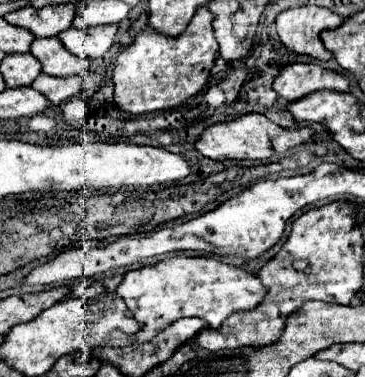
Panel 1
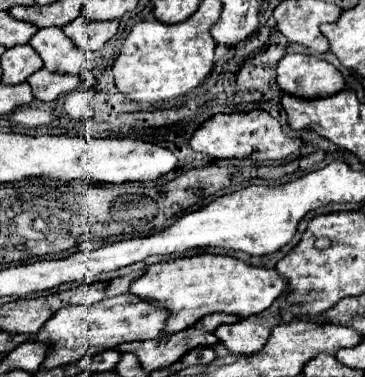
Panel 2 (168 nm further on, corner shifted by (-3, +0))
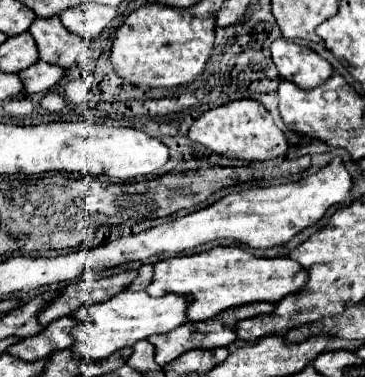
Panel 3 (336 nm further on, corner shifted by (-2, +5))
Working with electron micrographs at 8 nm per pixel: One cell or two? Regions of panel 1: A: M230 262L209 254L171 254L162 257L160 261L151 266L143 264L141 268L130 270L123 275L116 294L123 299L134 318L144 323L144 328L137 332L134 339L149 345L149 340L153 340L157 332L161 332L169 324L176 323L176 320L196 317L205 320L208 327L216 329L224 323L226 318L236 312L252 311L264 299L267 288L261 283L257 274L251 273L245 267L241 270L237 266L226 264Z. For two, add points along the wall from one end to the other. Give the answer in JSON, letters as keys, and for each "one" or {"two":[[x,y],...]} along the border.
{"A":"one"}

